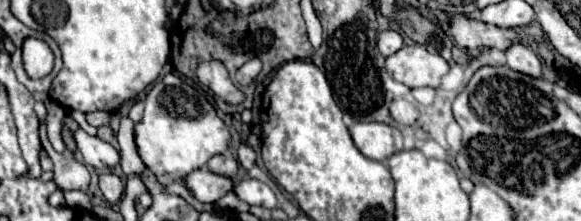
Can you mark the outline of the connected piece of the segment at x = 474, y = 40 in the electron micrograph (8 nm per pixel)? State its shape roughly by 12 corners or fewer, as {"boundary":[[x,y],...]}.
{"boundary":[[455,16],[449,34],[459,48],[505,50],[519,36]]}

